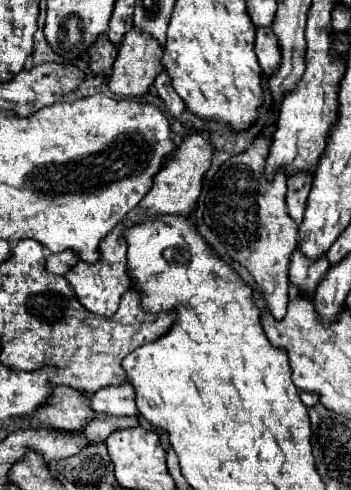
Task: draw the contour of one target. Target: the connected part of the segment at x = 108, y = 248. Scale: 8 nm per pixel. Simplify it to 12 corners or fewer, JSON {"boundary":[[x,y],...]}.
{"boundary":[[124,233],[100,243],[96,263],[76,251],[50,253],[88,311],[116,313],[132,287]]}

